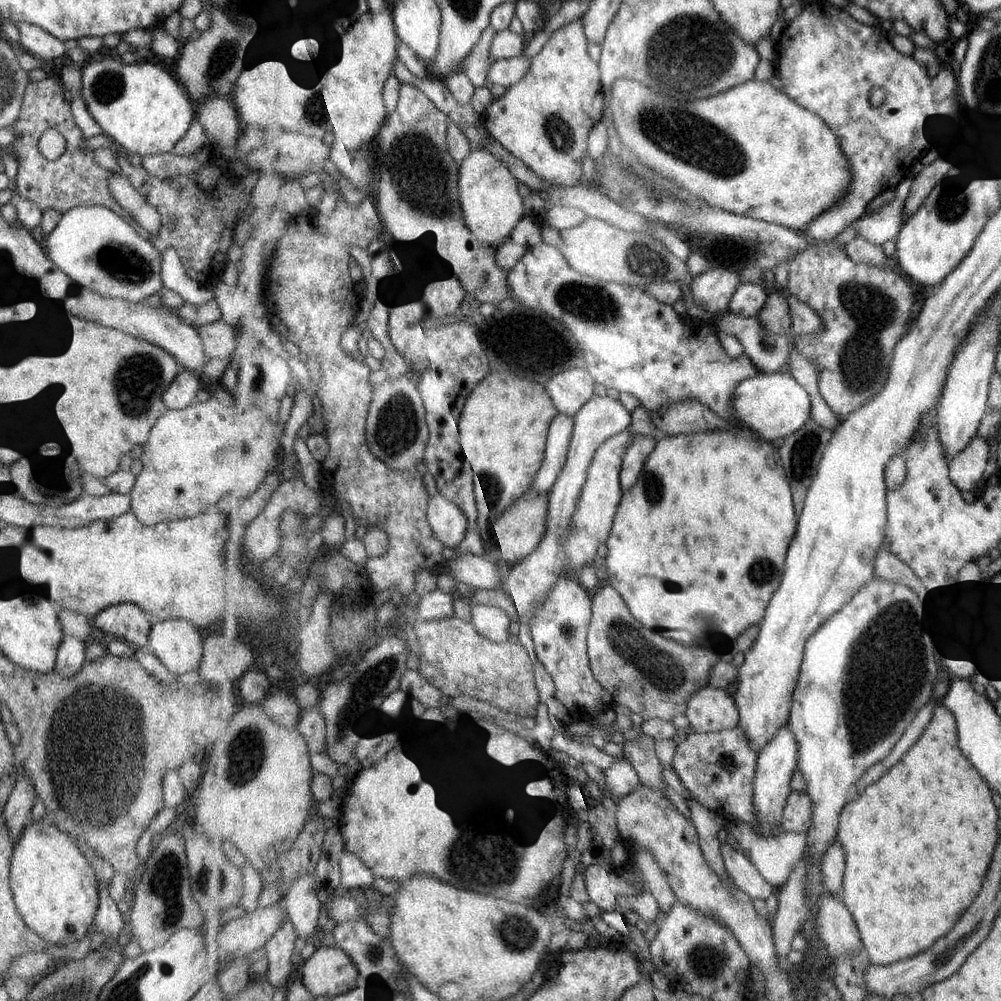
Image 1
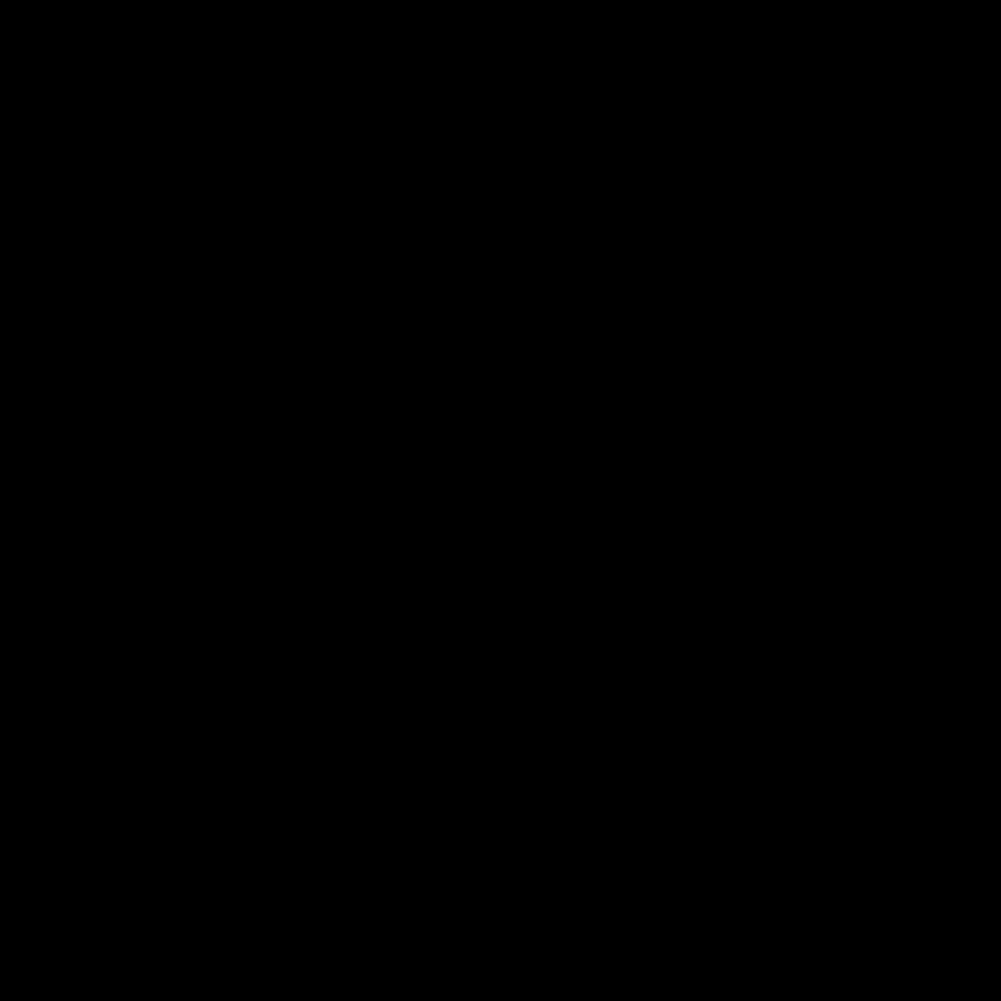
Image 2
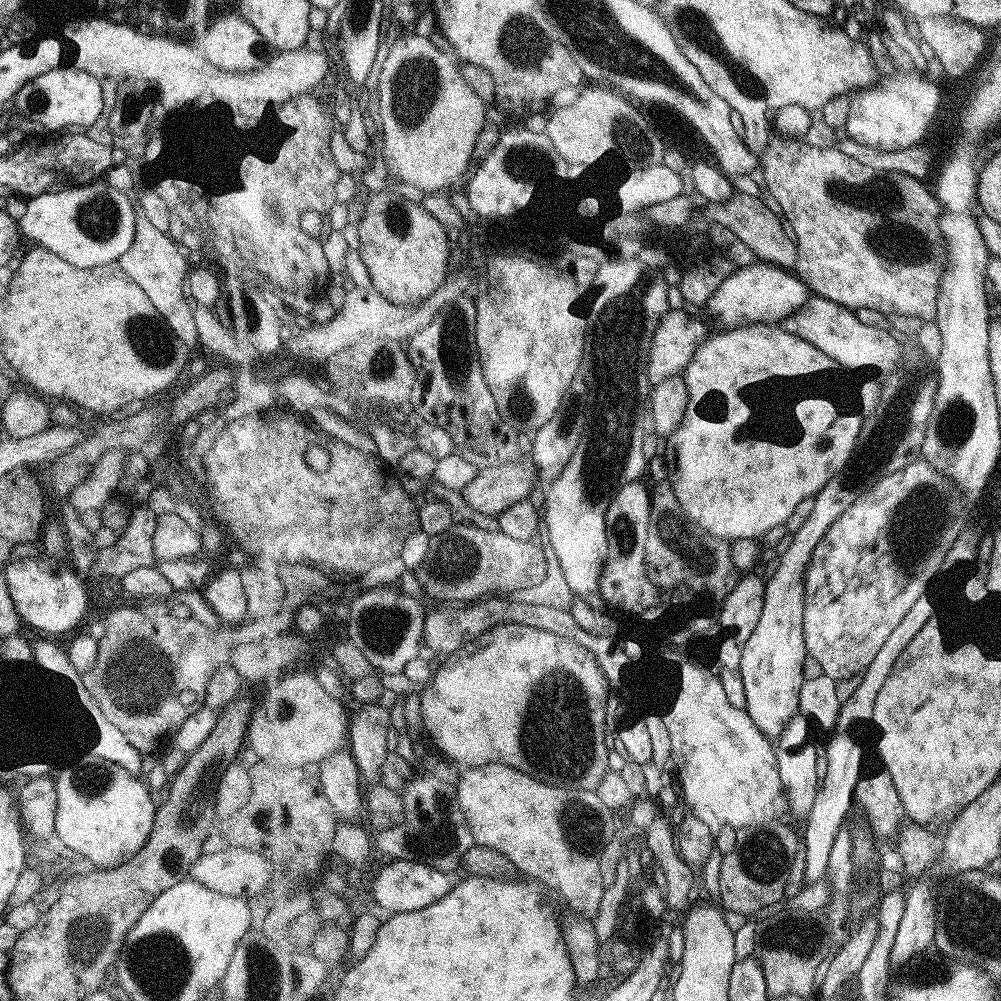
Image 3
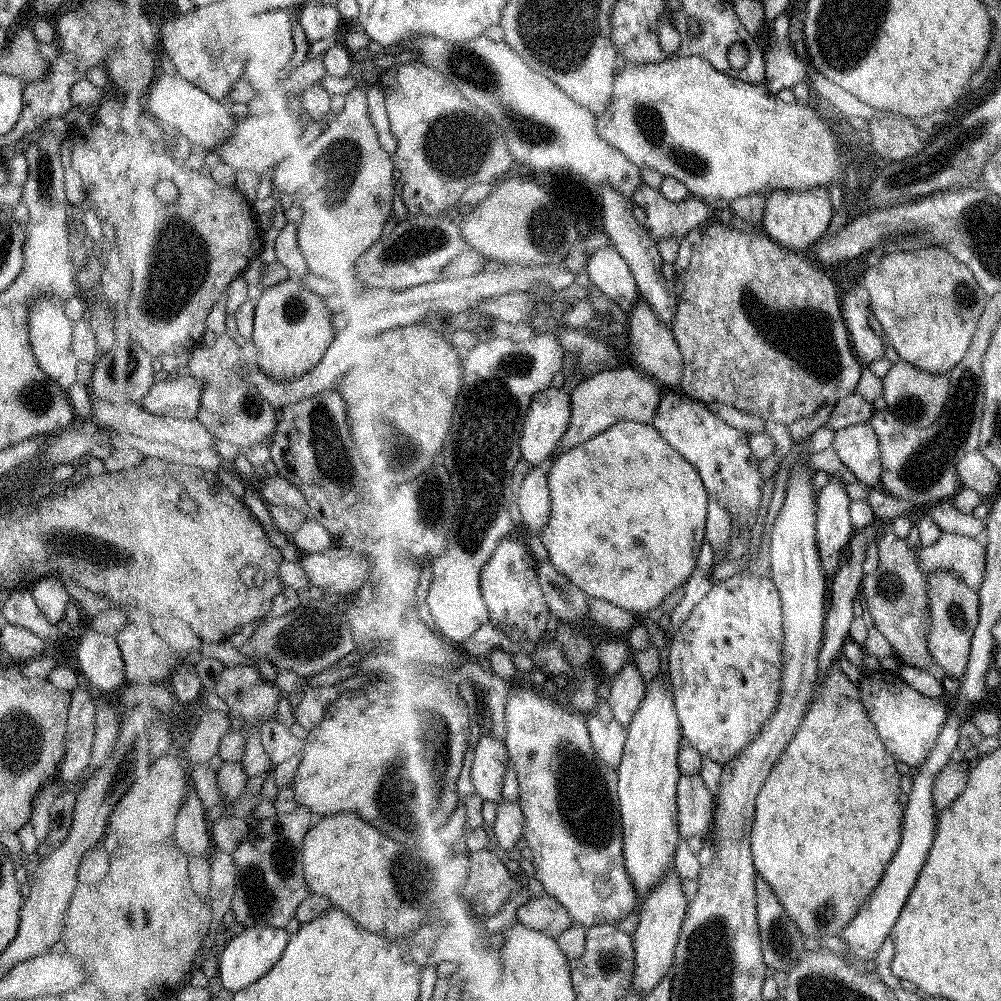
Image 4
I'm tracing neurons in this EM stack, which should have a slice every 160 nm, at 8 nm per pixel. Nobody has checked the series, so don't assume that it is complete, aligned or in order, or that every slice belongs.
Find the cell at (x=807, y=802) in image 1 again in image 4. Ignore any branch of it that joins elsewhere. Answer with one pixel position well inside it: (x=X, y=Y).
(x=697, y=810)

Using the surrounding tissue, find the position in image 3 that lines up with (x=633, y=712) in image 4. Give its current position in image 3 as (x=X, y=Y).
(x=750, y=639)

